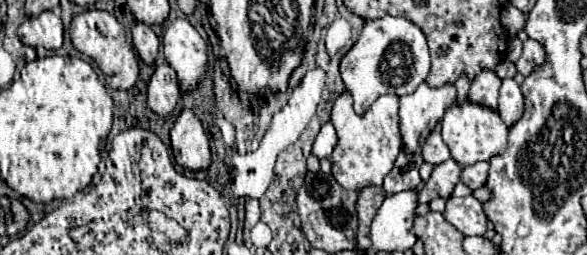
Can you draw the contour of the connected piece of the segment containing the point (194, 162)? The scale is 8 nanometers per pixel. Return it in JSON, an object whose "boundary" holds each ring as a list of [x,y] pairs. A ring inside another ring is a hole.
{"boundary":[[[183,109],[171,129],[171,149],[175,161],[191,171],[207,169],[211,163],[209,139],[203,131],[201,121],[193,115],[193,111]]]}

